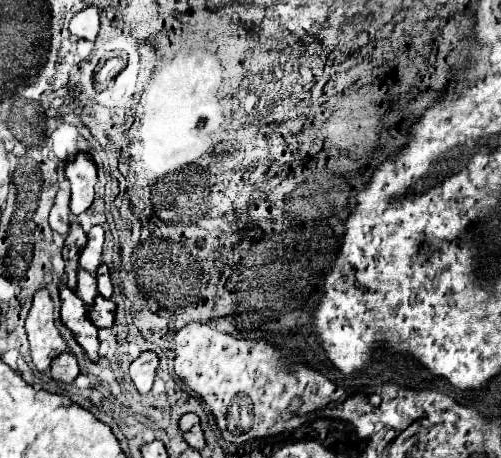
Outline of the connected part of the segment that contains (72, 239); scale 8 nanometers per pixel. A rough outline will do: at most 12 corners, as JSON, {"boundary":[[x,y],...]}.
{"boundary":[[71,224],[63,244],[67,286],[77,286],[77,262],[87,244],[81,224]]}

